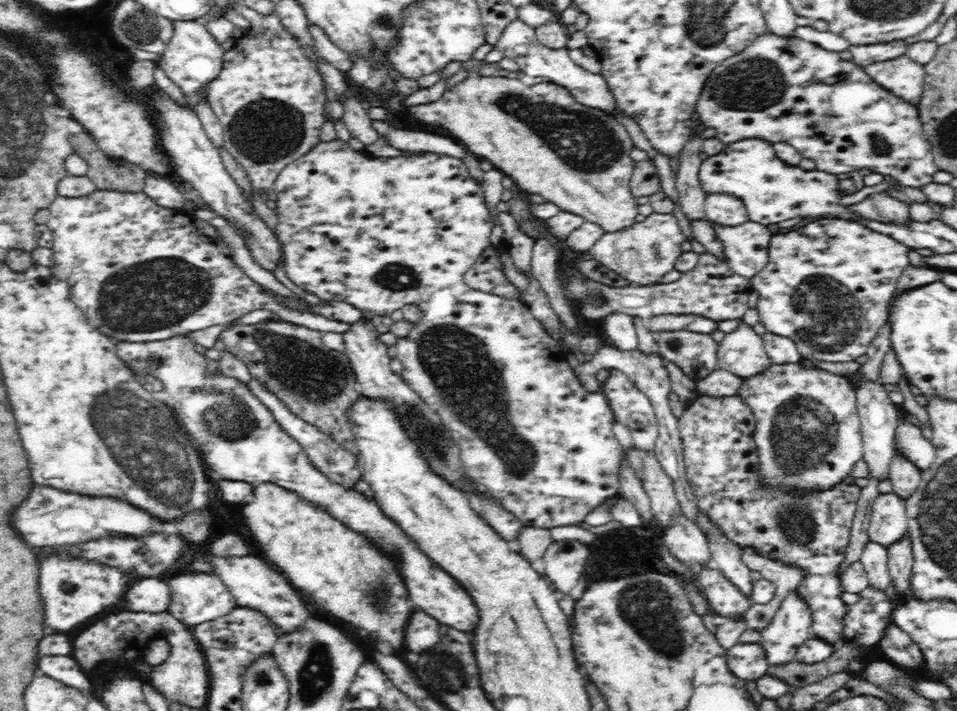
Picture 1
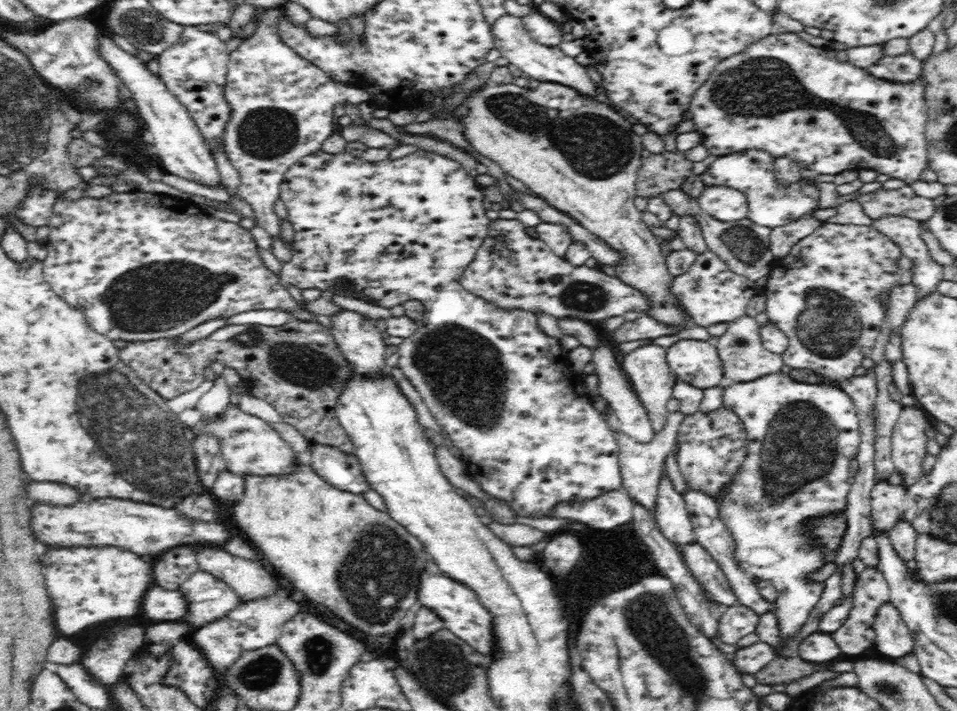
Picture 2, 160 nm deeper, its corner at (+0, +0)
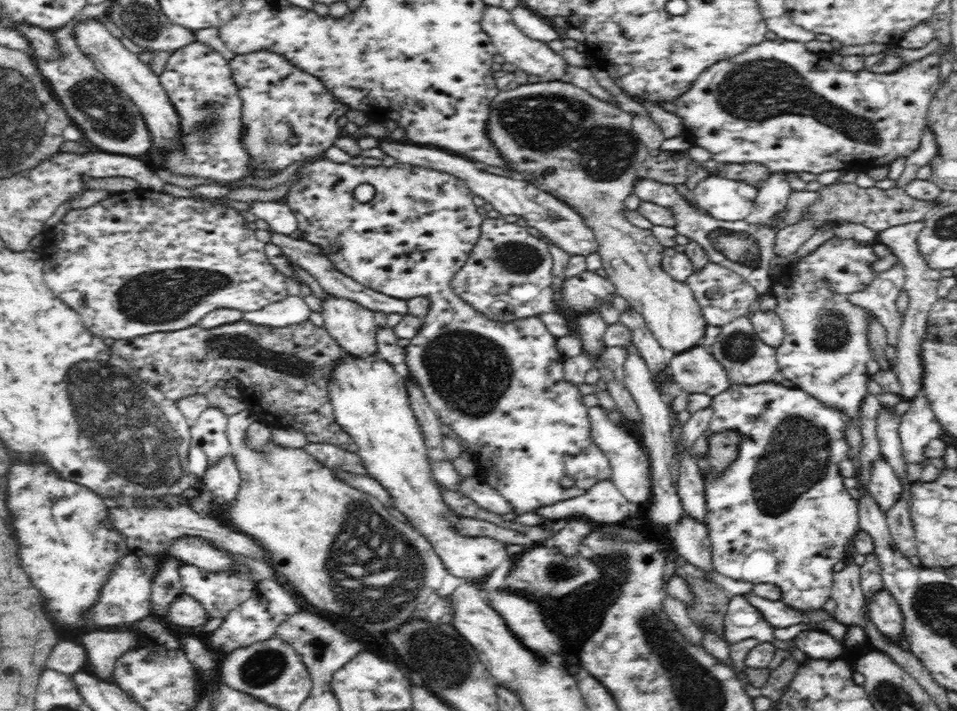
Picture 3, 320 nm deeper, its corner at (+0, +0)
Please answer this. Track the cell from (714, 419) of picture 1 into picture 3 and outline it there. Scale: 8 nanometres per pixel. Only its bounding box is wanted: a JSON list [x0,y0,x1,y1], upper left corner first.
[697,430,742,478]

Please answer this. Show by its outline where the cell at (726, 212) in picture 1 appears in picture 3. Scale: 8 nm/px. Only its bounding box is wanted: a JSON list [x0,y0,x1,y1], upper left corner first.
[692,174,757,222]

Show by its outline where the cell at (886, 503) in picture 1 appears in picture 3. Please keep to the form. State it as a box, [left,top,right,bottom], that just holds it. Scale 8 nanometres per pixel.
[867,456,904,512]

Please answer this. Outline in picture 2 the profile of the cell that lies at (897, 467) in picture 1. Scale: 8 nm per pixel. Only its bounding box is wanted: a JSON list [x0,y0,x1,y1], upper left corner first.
[891,405,933,488]

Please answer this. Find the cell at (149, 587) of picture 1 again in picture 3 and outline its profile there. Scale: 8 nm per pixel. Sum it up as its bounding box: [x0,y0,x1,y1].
[166,594,209,628]

